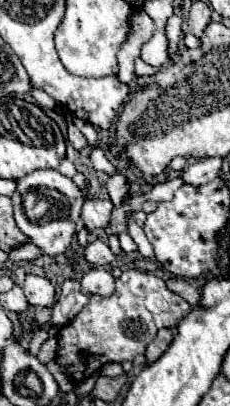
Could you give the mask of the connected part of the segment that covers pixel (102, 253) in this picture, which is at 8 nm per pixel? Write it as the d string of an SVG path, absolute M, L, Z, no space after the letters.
M93 241L93 243L89 243L89 245L83 249L83 253L85 253L85 259L87 259L91 265L95 265L95 267L109 267L109 265L113 263L113 259L115 259L115 255L111 253L109 245L103 243L103 241Z

